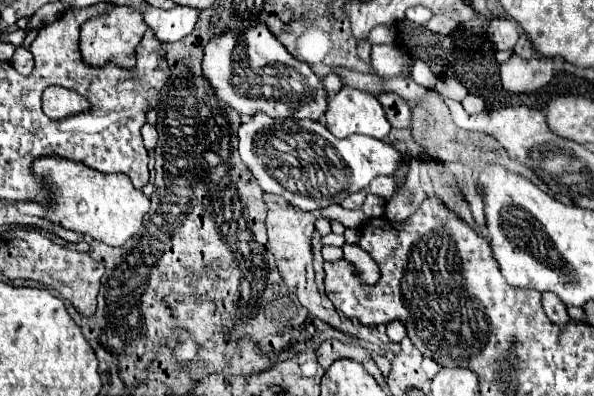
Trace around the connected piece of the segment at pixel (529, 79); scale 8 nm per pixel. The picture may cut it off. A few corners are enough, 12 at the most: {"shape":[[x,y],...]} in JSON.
{"shape":[[512,55],[500,65],[510,93],[538,91],[552,79],[552,59]]}

